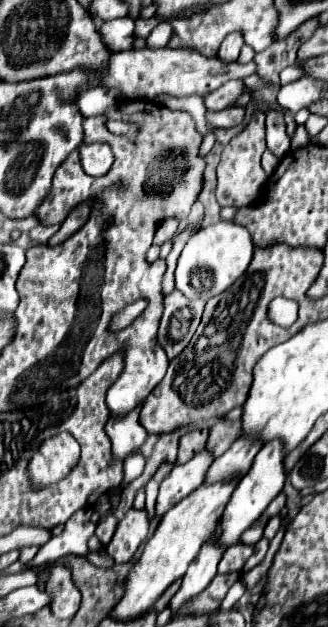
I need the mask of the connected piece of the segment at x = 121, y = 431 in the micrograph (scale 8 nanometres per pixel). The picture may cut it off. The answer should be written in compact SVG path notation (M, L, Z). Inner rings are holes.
M139 409L131 411L127 417L111 417L105 431L113 443L115 461L125 461L131 453L141 449L149 437L145 427L139 423Z

